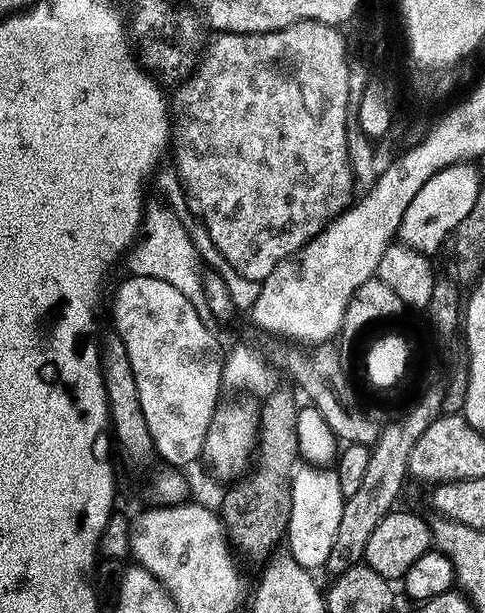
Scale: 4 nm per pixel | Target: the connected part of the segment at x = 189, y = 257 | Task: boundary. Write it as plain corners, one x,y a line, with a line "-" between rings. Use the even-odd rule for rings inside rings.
149,202
145,206
144,217
141,220
141,234
139,239
129,248
126,255
126,263
128,259
129,276
137,279
157,279
158,281
166,281
170,285
174,285
174,289
178,289
178,293
182,293
186,298
193,303
197,309
205,306
204,298
204,271
202,270
202,260
195,249
192,239
190,239
183,223
174,215
174,213
163,205
161,202

